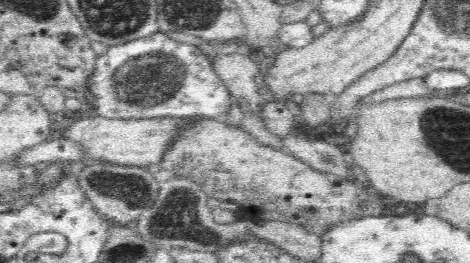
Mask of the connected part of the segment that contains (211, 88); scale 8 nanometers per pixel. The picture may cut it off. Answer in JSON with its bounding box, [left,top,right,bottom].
[87,31,230,121]

